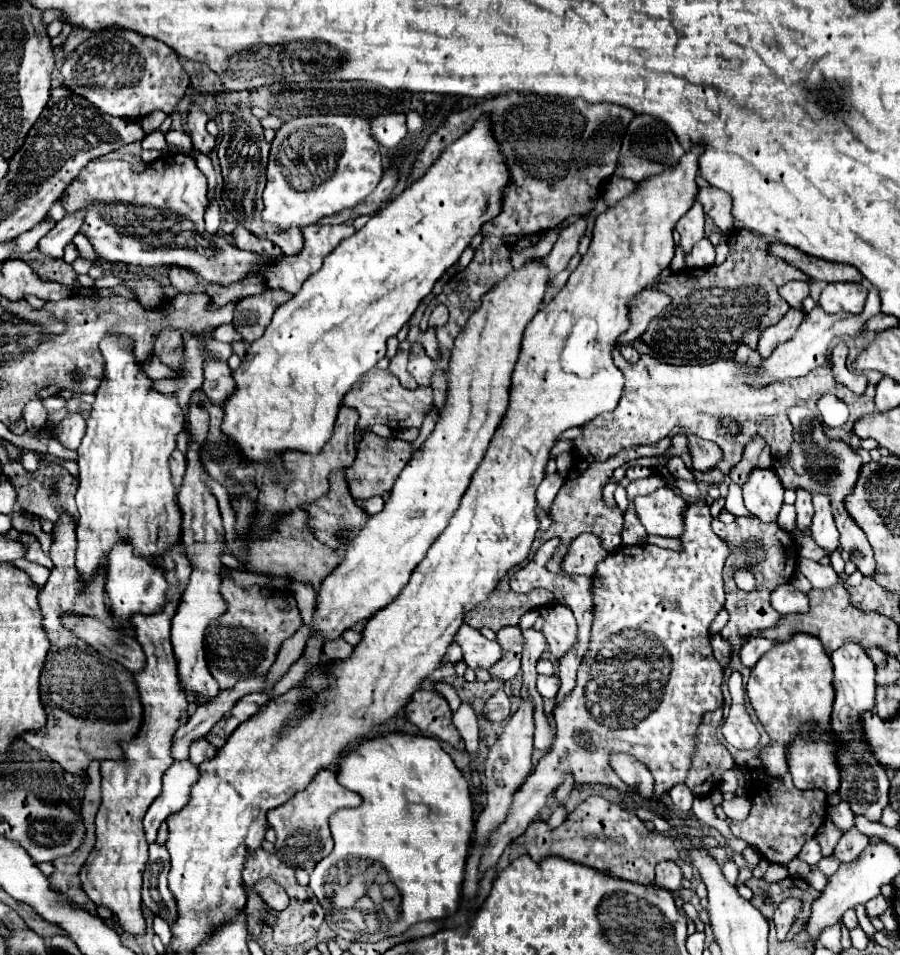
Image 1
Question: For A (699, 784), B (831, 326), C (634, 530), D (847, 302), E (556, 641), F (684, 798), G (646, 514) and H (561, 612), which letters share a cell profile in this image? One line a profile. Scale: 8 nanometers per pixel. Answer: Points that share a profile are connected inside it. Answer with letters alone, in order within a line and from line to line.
A
B
C
D
E H
F
G

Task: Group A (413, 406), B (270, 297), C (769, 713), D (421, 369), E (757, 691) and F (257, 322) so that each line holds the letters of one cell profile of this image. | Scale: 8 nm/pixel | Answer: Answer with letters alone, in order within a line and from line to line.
A
B F
C E
D

